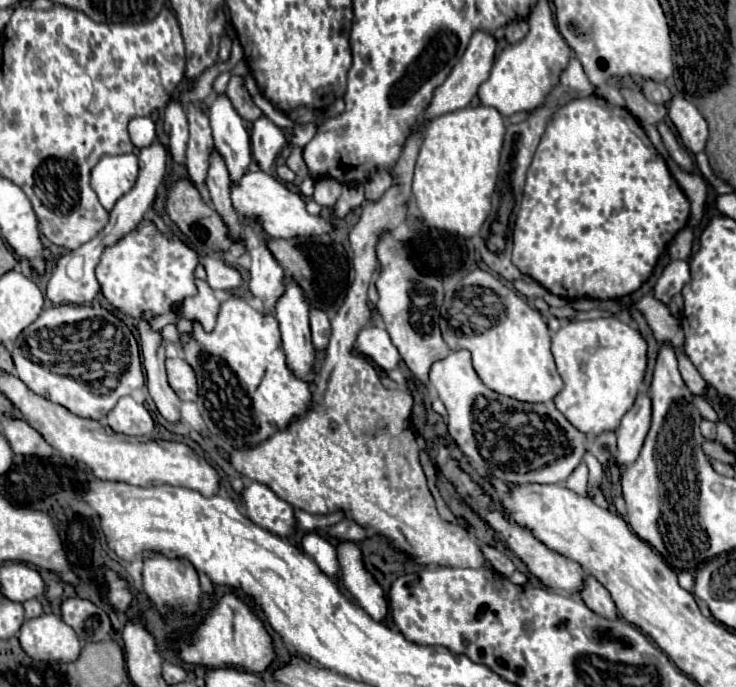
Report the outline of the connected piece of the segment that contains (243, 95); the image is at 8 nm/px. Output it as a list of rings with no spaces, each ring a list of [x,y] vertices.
[[[236,74],[230,76],[228,86],[226,86],[226,94],[232,100],[234,108],[238,110],[238,114],[242,118],[246,118],[248,122],[256,122],[262,116],[262,110],[252,102],[252,98],[250,98],[244,84],[244,79],[241,76],[236,76]]]

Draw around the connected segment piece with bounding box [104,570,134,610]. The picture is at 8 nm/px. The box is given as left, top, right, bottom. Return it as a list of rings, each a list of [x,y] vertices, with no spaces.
[[[106,570],[104,574],[106,574],[106,582],[108,582],[108,602],[110,602],[116,610],[126,610],[126,608],[132,604],[132,600],[134,600],[134,596],[132,596],[130,590],[128,590],[126,580],[118,578],[118,576],[116,576],[114,572],[110,572],[110,570]]]

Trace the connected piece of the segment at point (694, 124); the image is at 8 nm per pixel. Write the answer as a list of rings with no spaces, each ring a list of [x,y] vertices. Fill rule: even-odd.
[[[674,96],[668,106],[668,116],[678,130],[682,144],[694,154],[702,152],[706,146],[708,128],[706,128],[706,120],[698,112],[698,108],[694,104],[690,104],[686,98]]]

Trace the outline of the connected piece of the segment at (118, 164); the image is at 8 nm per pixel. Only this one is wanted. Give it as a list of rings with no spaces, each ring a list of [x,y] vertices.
[[[120,154],[104,156],[92,170],[92,190],[98,194],[100,204],[110,212],[114,204],[134,186],[138,178],[138,156]]]

